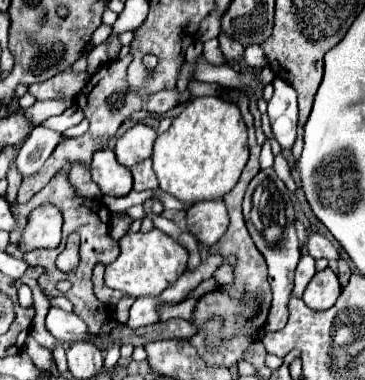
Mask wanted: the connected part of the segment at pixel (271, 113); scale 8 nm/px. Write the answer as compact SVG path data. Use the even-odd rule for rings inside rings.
M274 78L274 96L268 102L268 118L272 124L272 134L282 146L282 150L290 152L296 140L296 126L298 126L298 106L296 106L296 92L290 88L288 82Z

